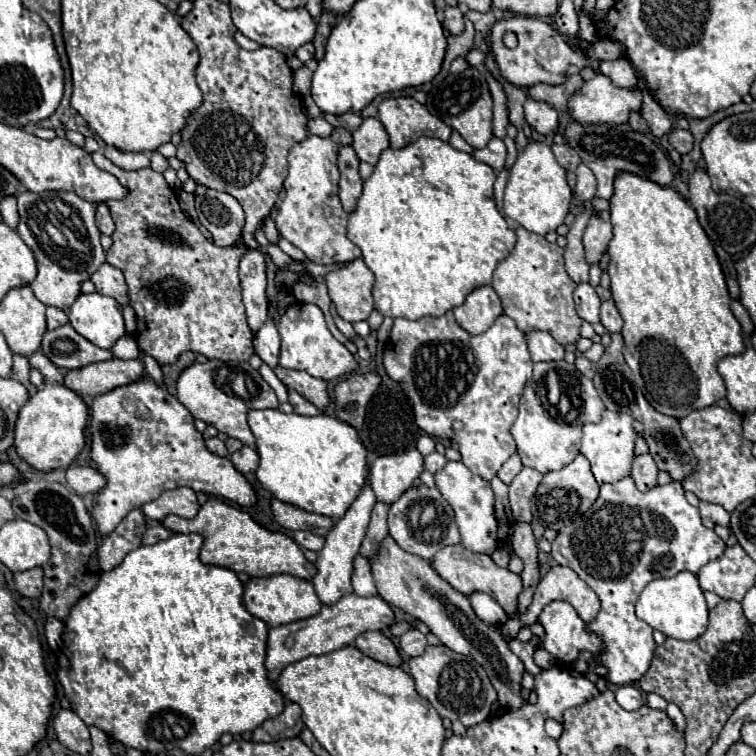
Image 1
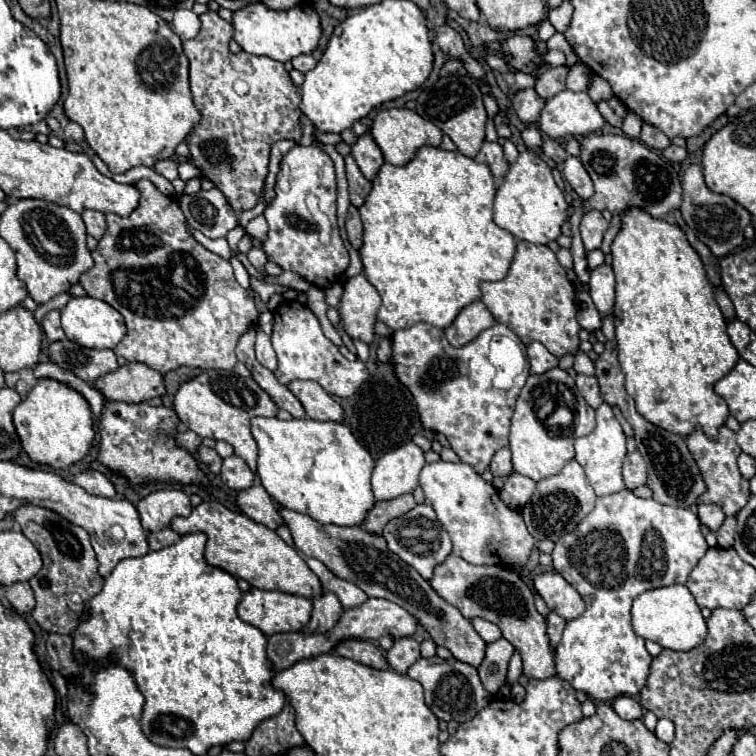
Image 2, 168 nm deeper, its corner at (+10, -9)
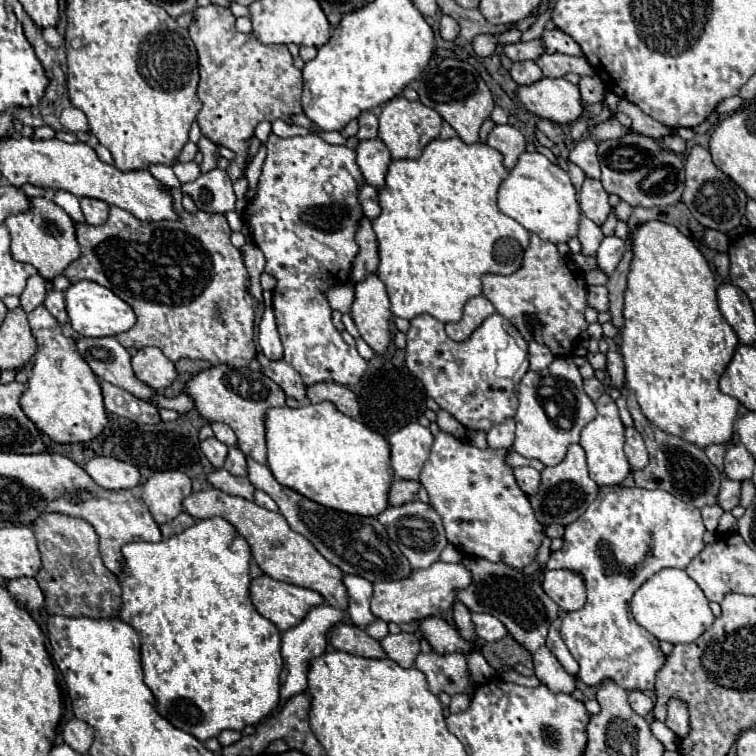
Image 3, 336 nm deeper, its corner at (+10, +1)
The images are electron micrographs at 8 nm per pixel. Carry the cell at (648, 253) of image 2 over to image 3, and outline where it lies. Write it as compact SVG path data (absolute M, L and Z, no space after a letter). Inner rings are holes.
M648 221L634 231L634 259L624 293L624 329L620 353L626 365L626 387L634 393L642 413L664 433L682 437L700 449L712 443L728 443L734 435L734 419L740 403L718 389L718 381L728 367L736 347L736 331L724 321L716 299L716 277L694 241L674 225Z

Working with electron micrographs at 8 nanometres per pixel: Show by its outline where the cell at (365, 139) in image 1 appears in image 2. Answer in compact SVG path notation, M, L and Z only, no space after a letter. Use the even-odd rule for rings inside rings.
M370 133L358 137L358 143L352 145L352 157L354 157L354 161L358 163L362 175L364 175L366 179L370 179L370 181L374 179L376 171L378 171L380 165L384 163L382 151L380 151L380 147L376 145L376 141L372 139Z

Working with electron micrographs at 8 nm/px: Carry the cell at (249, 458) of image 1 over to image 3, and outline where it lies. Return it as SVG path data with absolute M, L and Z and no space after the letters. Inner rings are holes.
M232 447L228 451L224 469L228 473L232 473L232 475L246 475L246 457L244 457L244 453L238 447Z

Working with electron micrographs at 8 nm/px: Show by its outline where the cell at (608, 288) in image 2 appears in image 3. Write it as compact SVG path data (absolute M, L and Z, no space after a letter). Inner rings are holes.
M610 235L610 237L604 237L604 241L600 243L600 249L596 253L598 257L598 267L602 271L606 271L608 275L612 275L612 271L616 269L616 265L620 263L622 255L624 255L624 241L616 235Z

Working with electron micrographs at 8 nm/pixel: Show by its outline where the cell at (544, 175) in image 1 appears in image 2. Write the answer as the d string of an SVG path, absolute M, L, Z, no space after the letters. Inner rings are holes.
M532 151L520 153L514 165L510 165L504 181L500 183L494 199L494 223L510 231L516 239L530 241L534 245L546 245L560 235L560 225L566 219L566 199L562 189L552 177L552 169L540 155Z

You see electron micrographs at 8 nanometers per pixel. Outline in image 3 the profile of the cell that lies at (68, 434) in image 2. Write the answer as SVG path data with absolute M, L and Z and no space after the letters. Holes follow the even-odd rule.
M44 305L28 313L28 323L38 347L32 359L28 389L20 399L24 413L56 443L80 443L94 439L108 423L102 387L96 373L80 357L76 339L62 333L62 323L58 323Z

